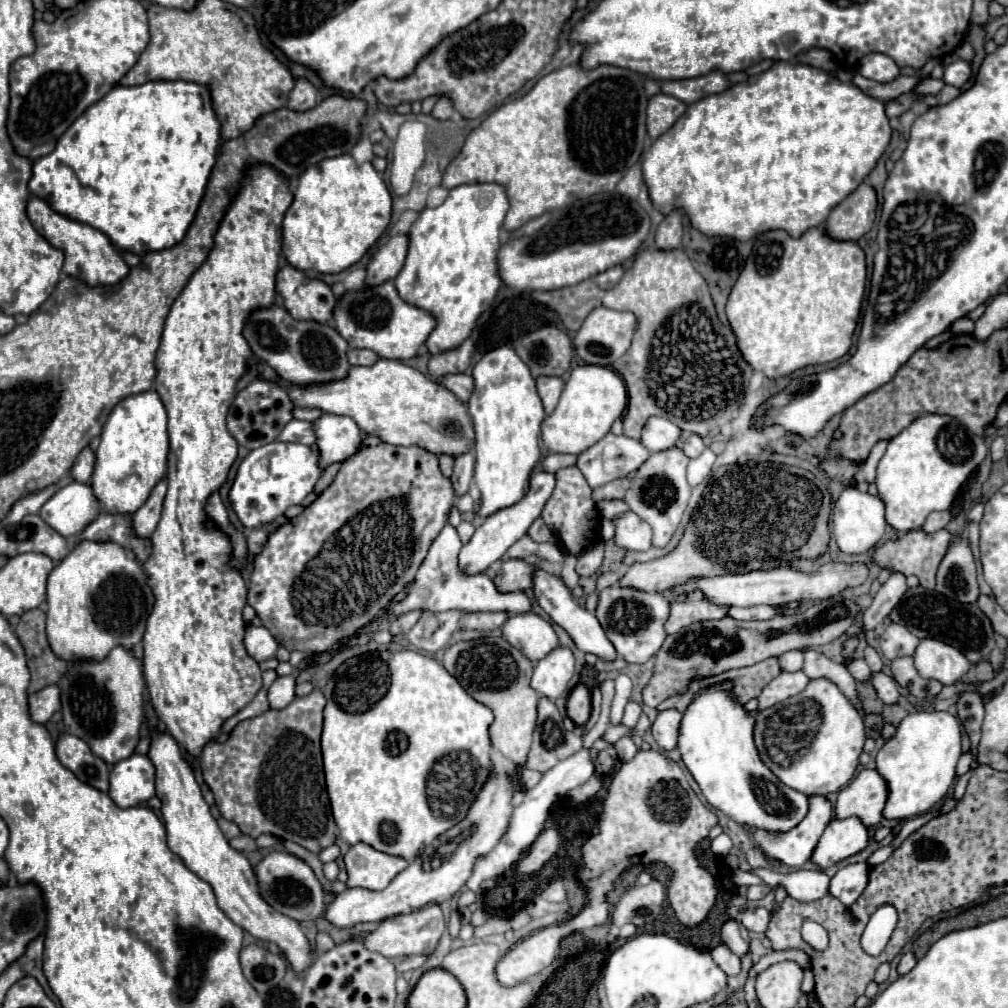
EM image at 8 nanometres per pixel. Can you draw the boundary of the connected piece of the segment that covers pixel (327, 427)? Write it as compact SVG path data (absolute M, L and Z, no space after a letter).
M324 414L322 418L318 418L314 422L314 430L316 430L316 444L318 444L318 452L320 452L320 464L326 468L332 462L344 462L350 456L356 454L358 444L362 442L362 432L358 430L356 422L352 418L346 416L336 416L336 414Z

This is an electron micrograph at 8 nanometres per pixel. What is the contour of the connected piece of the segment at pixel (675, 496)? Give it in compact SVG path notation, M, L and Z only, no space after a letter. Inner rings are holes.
M674 446L664 452L650 454L650 458L640 466L640 470L630 474L632 486L624 502L630 506L632 512L636 512L640 518L644 518L652 526L654 530L652 544L658 548L668 546L686 510L686 504L690 498L690 486L686 482L686 466L688 466L688 458L678 446Z

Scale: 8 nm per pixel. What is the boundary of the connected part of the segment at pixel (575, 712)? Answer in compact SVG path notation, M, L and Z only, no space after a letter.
M578 684L570 696L568 696L568 718L576 724L576 720L588 720L588 708L590 708L590 690L584 684Z

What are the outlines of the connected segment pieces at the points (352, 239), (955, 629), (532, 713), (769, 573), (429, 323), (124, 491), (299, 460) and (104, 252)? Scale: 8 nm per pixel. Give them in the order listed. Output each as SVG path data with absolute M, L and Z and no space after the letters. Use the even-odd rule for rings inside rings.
M350 154L324 158L310 166L296 184L296 198L288 208L282 232L282 254L302 272L338 274L356 264L382 236L392 218L392 196L370 162L356 162Z
M922 586L906 590L904 598L890 612L890 620L906 626L918 638L936 638L936 640L942 640L954 648L958 646L958 650L972 664L984 660L992 652L992 648L996 646L992 624L976 604L962 604L958 600L950 600L950 598L942 596L936 590L926 590Z
M488 636L452 644L444 654L444 668L472 698L486 704L494 712L494 722L488 730L492 746L518 766L524 766L536 726L536 704L540 700L540 696L530 688L534 664L520 650L510 646L506 638Z
M830 562L826 566L822 566L822 570L818 574L802 574L796 572L792 568L772 568L772 570L752 570L746 574L724 574L724 576L714 576L714 578L690 578L690 582L684 582L682 586L674 586L670 590L664 590L662 596L668 602L674 602L674 598L678 598L678 594L682 594L682 590L702 590L702 594L706 594L706 598L710 598L710 602L718 602L718 606L726 604L726 606L758 606L758 604L770 604L770 606L780 606L792 600L814 600L814 598L828 598L834 596L838 592L842 592L844 588L852 588L862 584L868 578L868 568L866 564L854 564L854 566L846 566L846 564L836 564Z
M384 282L376 288L362 288L358 292L346 292L336 302L334 322L336 330L350 344L350 348L368 348L380 358L392 360L414 358L436 328L436 318L430 312L404 302L396 292L394 282Z
M156 390L134 394L116 404L100 434L92 488L106 512L134 514L148 498L158 480L166 474L170 436L168 414Z
M274 440L248 452L248 456L240 462L228 500L244 528L260 530L274 524L274 520L280 518L288 506L302 504L322 474L324 468L318 466L318 452L314 452L310 446Z
M30 196L28 204L26 204L26 214L32 222L32 226L38 230L40 236L44 236L52 246L64 250L66 260L64 260L64 272L70 276L76 276L80 280L84 280L90 286L96 284L116 284L120 282L126 274L128 274L128 266L122 260L122 256L118 256L118 252L114 250L112 242L108 240L106 234L102 234L100 230L92 228L90 224L66 218L64 214L54 212L42 198L38 196Z

